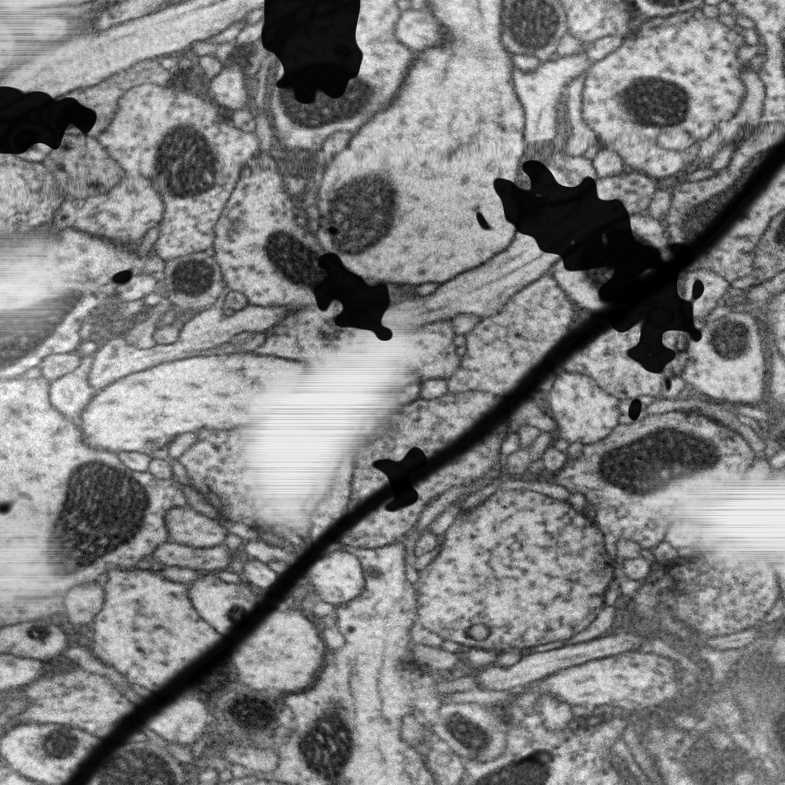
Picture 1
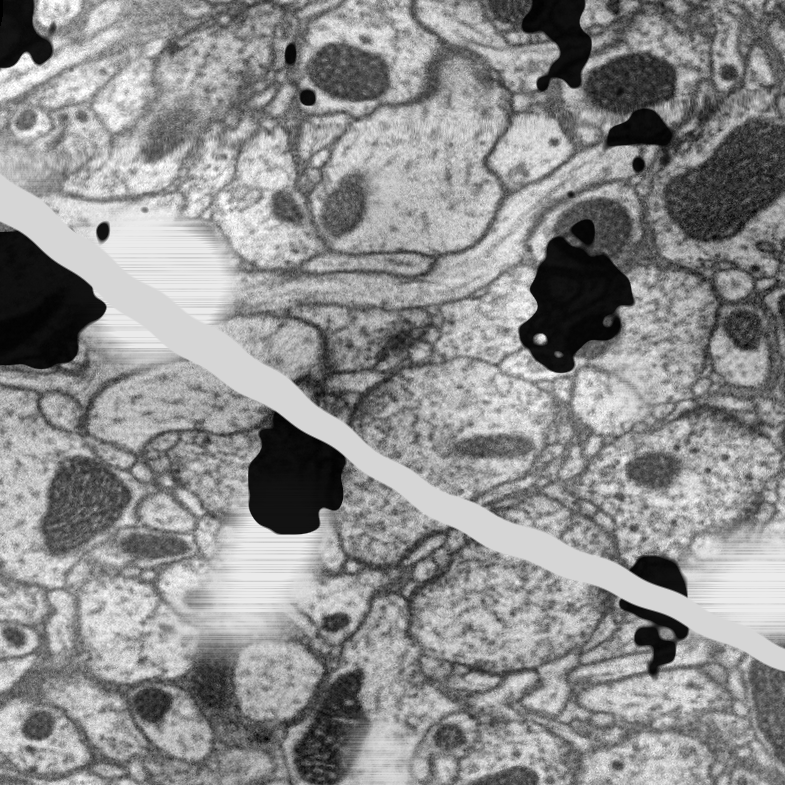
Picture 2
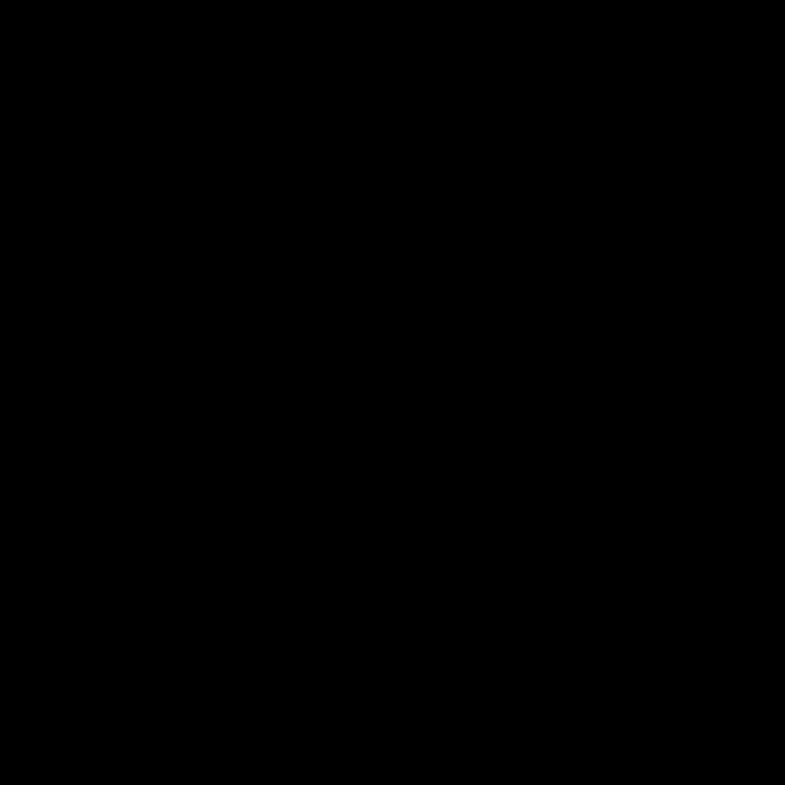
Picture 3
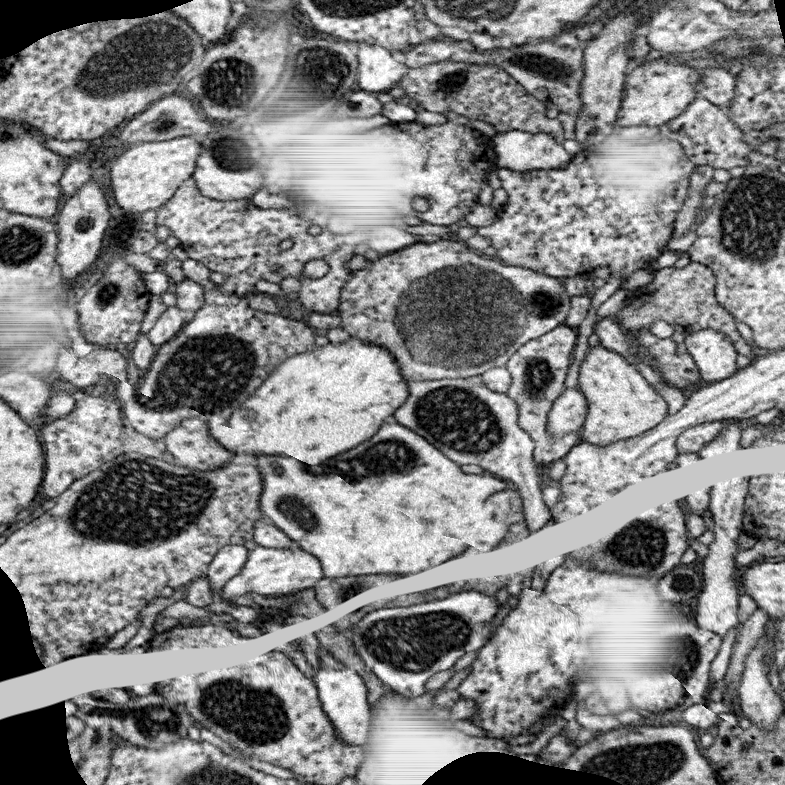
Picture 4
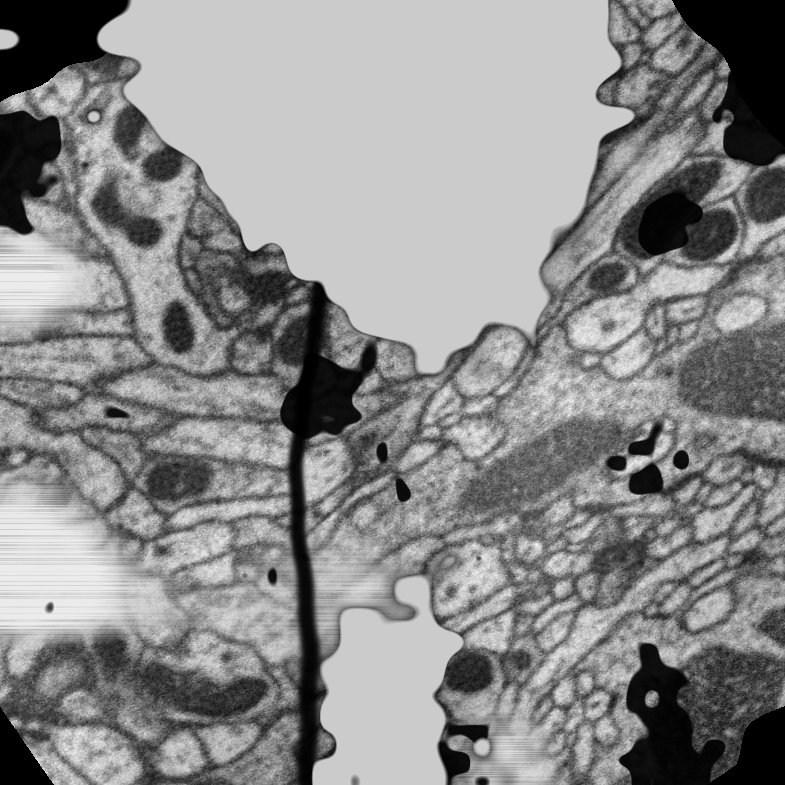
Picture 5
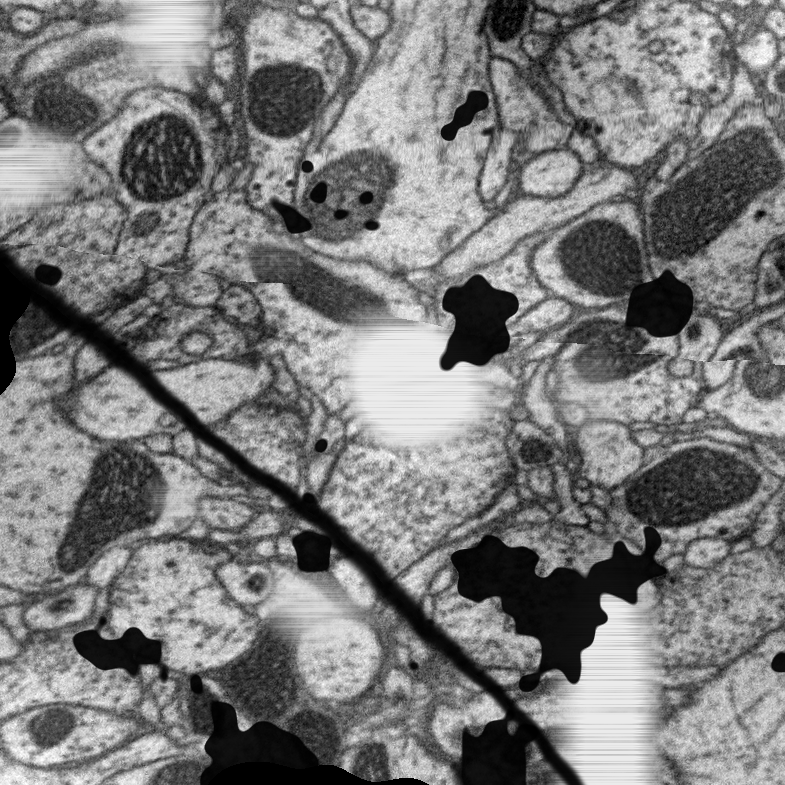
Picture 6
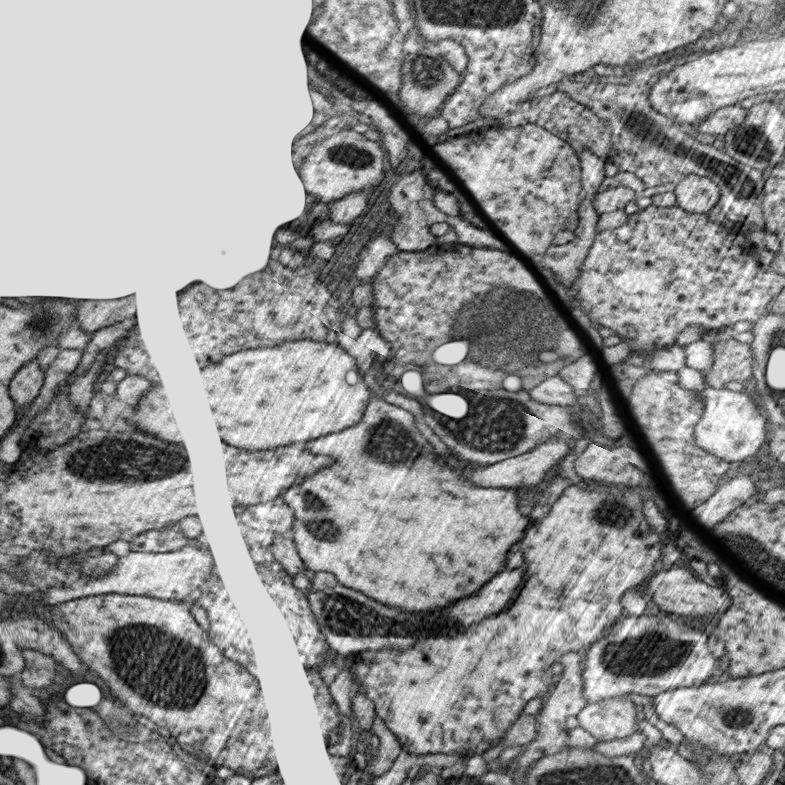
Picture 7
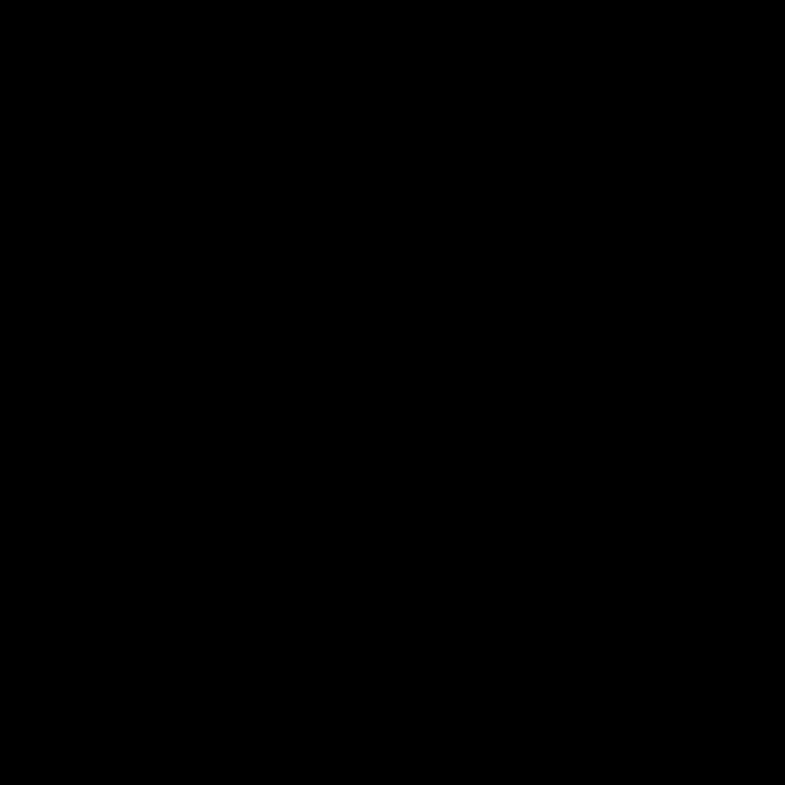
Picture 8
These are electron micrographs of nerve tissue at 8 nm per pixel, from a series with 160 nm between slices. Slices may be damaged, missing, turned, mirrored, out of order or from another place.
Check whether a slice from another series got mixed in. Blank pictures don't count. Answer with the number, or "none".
5

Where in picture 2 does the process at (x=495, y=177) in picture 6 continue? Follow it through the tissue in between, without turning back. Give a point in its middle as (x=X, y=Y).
(x=460, y=22)

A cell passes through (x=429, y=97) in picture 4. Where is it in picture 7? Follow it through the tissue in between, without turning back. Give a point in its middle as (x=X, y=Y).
(x=577, y=125)

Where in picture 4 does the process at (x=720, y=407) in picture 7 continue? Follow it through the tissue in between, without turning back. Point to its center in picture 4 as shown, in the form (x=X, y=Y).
(x=715, y=357)

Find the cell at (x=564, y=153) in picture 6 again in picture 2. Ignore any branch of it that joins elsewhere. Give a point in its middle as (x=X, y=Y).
(x=534, y=145)

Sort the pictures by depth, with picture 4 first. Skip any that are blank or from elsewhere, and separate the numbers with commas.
4, 7, 2, 1, 6

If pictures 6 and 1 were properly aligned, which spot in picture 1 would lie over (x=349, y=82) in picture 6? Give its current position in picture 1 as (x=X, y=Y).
(x=374, y=83)

